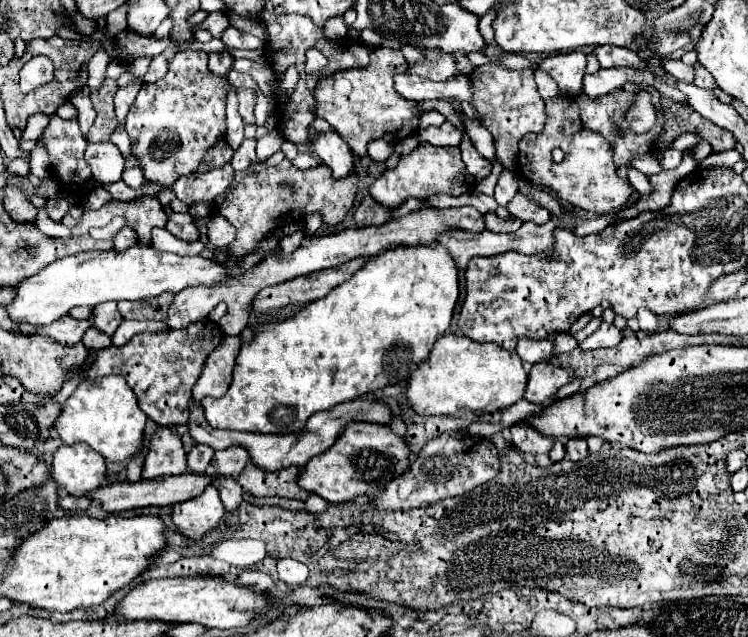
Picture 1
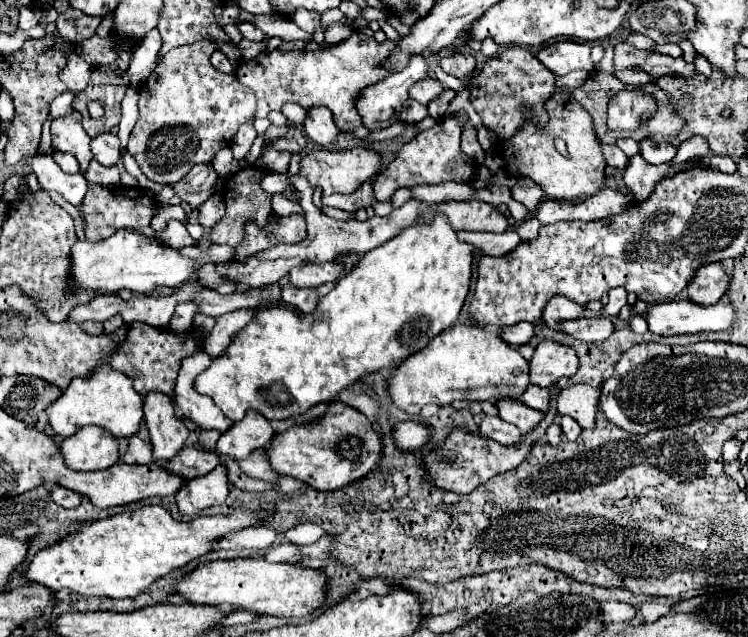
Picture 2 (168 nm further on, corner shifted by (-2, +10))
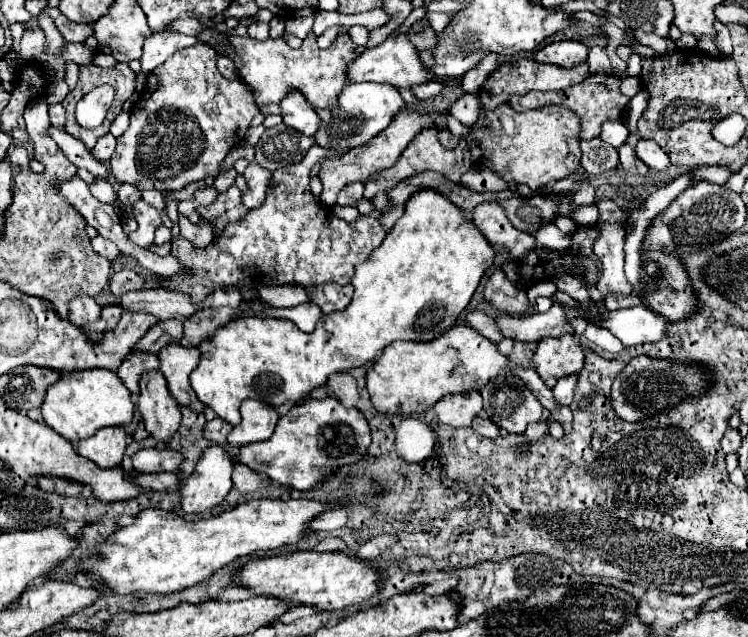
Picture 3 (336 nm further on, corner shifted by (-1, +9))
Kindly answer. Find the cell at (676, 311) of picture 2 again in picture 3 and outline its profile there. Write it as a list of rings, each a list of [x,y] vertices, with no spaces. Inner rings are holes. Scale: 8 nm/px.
[[[643,304],[615,312],[601,312],[599,316],[601,322],[597,324],[617,336],[625,348],[641,342],[659,342],[671,324],[663,316],[653,314],[653,310]]]

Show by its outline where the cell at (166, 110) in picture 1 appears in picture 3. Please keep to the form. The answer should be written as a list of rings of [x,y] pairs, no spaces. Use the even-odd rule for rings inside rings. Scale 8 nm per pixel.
[[[195,44],[191,48],[177,50],[171,58],[167,58],[167,62],[149,74],[147,88],[139,104],[135,104],[131,110],[131,126],[117,138],[117,150],[109,160],[111,174],[117,178],[117,182],[135,184],[139,190],[177,192],[189,182],[215,176],[219,162],[227,156],[227,152],[243,142],[251,120],[255,114],[259,114],[259,108],[253,94],[241,80],[229,80],[219,74],[215,60],[217,52],[211,46]]]

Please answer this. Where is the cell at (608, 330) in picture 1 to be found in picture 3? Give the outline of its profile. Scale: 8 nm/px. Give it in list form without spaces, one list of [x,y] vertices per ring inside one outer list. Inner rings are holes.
[[[555,302],[547,312],[543,314],[531,314],[525,318],[509,318],[499,316],[497,326],[503,332],[505,338],[521,340],[521,342],[537,342],[541,338],[559,338],[563,334],[575,334],[573,326],[569,324],[565,316],[563,304]]]

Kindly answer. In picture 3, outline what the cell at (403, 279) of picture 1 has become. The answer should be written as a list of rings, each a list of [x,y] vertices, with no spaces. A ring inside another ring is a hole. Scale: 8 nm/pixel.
[[[419,190],[407,200],[405,214],[387,232],[381,246],[371,252],[367,262],[357,266],[351,280],[355,292],[343,310],[325,314],[311,334],[301,332],[291,320],[283,318],[245,316],[231,320],[211,336],[215,350],[201,354],[199,366],[191,372],[191,388],[205,406],[215,410],[215,414],[231,426],[241,422],[239,406],[247,398],[273,408],[279,408],[285,402],[299,404],[311,394],[311,390],[325,386],[329,374],[373,362],[381,356],[383,348],[395,340],[427,342],[455,326],[457,316],[469,304],[483,272],[493,264],[493,258],[495,254],[491,244],[471,222],[467,222],[463,210],[439,196],[435,190]]]

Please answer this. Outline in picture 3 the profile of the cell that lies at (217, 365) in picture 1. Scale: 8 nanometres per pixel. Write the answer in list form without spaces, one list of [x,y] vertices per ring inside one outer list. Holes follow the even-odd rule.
[[[263,286],[259,288],[259,298],[273,308],[291,308],[309,302],[309,296],[301,286]]]

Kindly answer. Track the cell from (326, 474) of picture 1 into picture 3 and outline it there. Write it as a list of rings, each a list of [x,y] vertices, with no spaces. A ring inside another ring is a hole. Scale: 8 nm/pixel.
[[[307,398],[279,418],[275,434],[265,442],[255,442],[239,450],[239,462],[279,484],[297,490],[311,490],[319,480],[335,474],[343,466],[357,464],[367,454],[371,430],[357,408],[345,408],[337,398]]]

